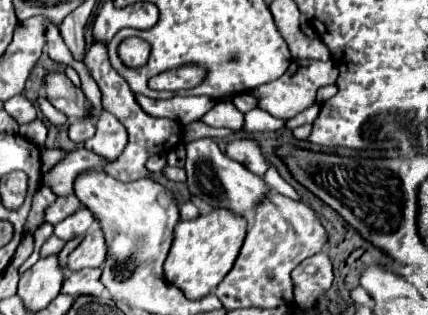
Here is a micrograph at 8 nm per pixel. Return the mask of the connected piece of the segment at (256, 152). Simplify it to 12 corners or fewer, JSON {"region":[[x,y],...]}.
{"region":[[252,138],[232,140],[226,154],[256,176],[264,176],[268,164],[260,144]]}

